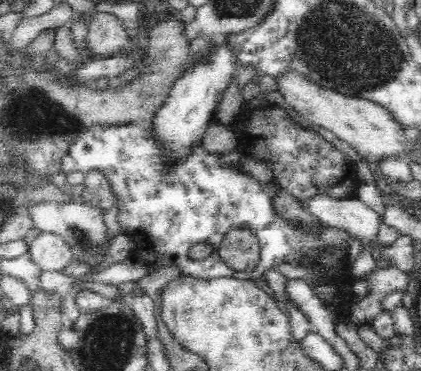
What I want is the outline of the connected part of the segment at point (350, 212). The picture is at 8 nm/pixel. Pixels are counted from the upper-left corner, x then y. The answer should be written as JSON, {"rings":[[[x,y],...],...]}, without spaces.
{"rings":[[[315,195],[304,202],[305,207],[314,215],[324,226],[342,229],[347,233],[347,237],[355,239],[359,243],[359,250],[352,263],[352,275],[356,280],[363,279],[374,275],[374,271],[379,269],[376,266],[377,260],[372,258],[373,243],[378,237],[378,229],[380,229],[380,215],[362,203],[358,198],[342,199],[342,202],[332,201],[325,195]]]}

